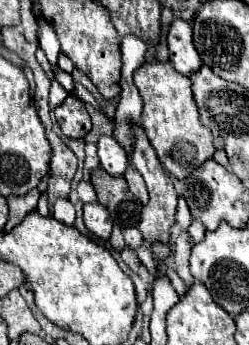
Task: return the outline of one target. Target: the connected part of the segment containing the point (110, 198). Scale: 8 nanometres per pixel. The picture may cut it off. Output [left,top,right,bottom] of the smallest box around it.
[91,167,143,229]

